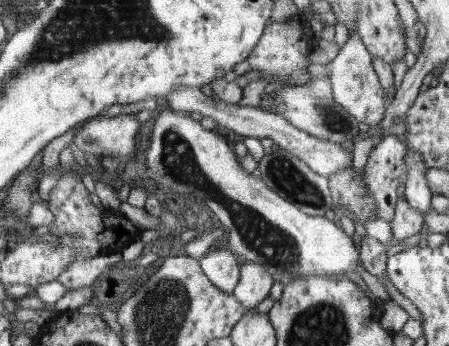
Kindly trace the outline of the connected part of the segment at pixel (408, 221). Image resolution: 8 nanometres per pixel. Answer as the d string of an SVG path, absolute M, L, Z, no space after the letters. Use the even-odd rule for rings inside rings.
M401 191L401 196L397 197L397 202L395 202L393 218L389 221L391 239L389 239L385 248L393 247L403 239L415 235L421 229L422 221L423 214L409 208L409 204L405 201Z

